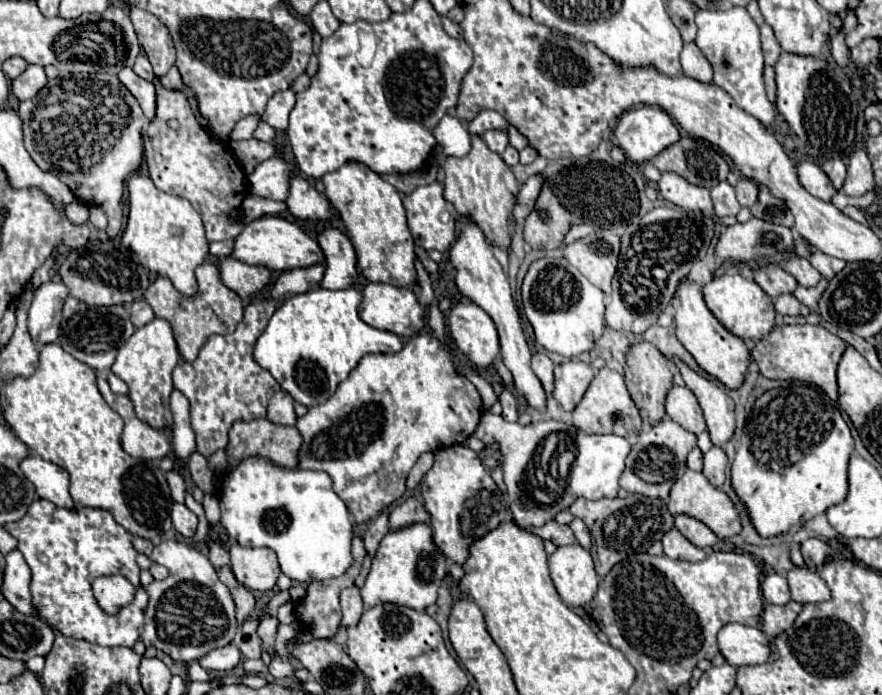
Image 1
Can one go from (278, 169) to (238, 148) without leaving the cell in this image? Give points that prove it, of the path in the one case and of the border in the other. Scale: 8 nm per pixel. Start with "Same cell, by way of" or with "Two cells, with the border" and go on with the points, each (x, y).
Two cells, with the border (247, 175), (251, 174), (256, 169), (256, 166), (259, 166), (260, 164), (262, 164), (262, 162), (272, 159), (276, 156)

